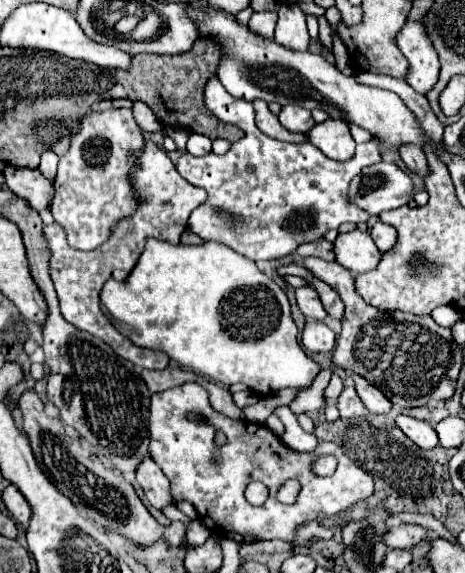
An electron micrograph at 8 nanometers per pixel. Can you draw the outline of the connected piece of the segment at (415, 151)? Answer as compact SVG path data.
M404 144L404 146L398 146L400 150L400 156L402 160L406 162L408 170L410 172L416 172L420 176L426 176L428 174L428 168L426 168L426 156L422 152L420 146L414 146L414 144Z

